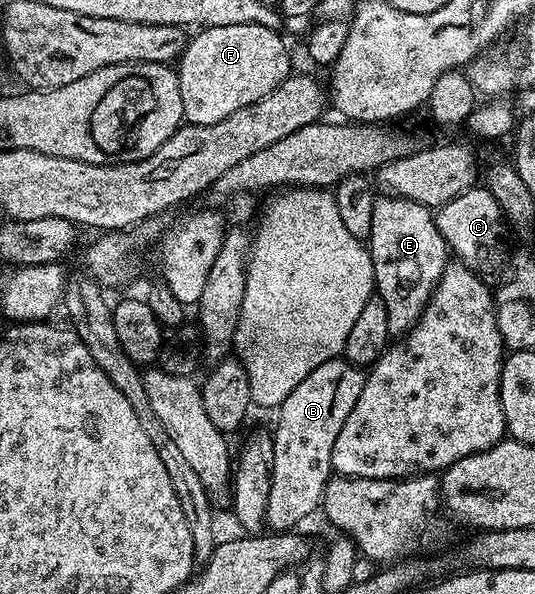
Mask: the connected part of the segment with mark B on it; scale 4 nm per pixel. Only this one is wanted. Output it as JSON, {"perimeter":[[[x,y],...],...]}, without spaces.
{"perimeter":[[[343,357],[331,358],[326,364],[314,368],[290,396],[275,411],[276,430],[272,434],[274,440],[274,480],[270,480],[270,501],[266,504],[267,525],[276,532],[292,532],[303,518],[311,516],[315,510],[321,509],[326,492],[326,484],[333,477],[332,457],[334,456],[334,440],[338,440],[338,432],[342,432],[342,424],[346,424],[346,416],[350,416],[354,404],[358,404],[358,396],[362,396],[365,371],[353,366]]]}

